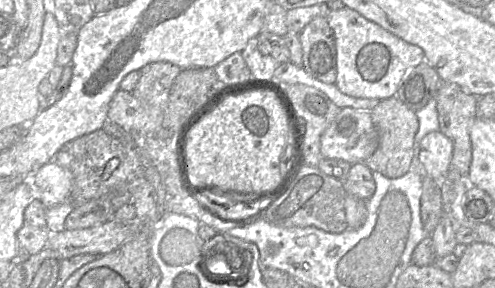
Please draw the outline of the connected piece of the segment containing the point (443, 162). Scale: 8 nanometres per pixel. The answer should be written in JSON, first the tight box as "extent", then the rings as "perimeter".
{"extent":[419,131,453,181],"perimeter":[[[440,131],[423,137],[419,145],[419,159],[426,174],[435,181],[442,181],[450,170],[453,156],[452,141]]]}

